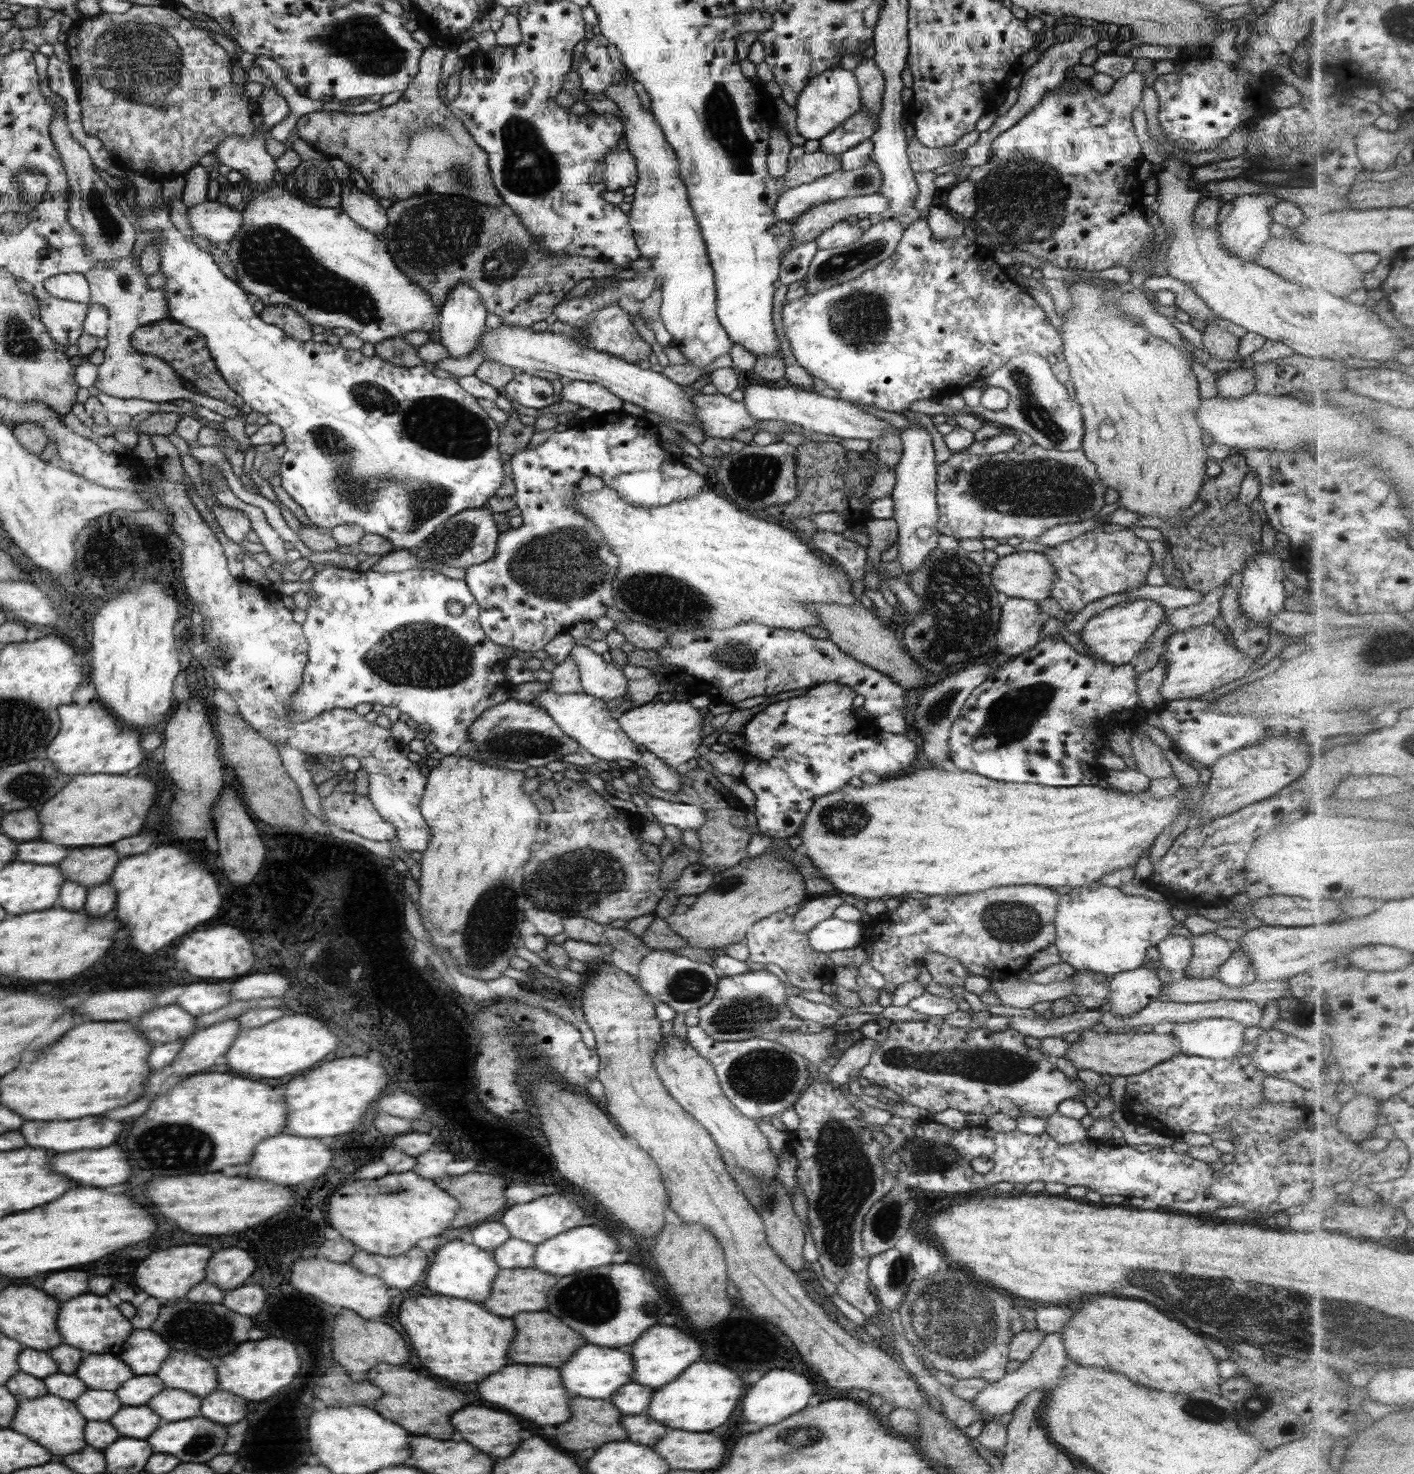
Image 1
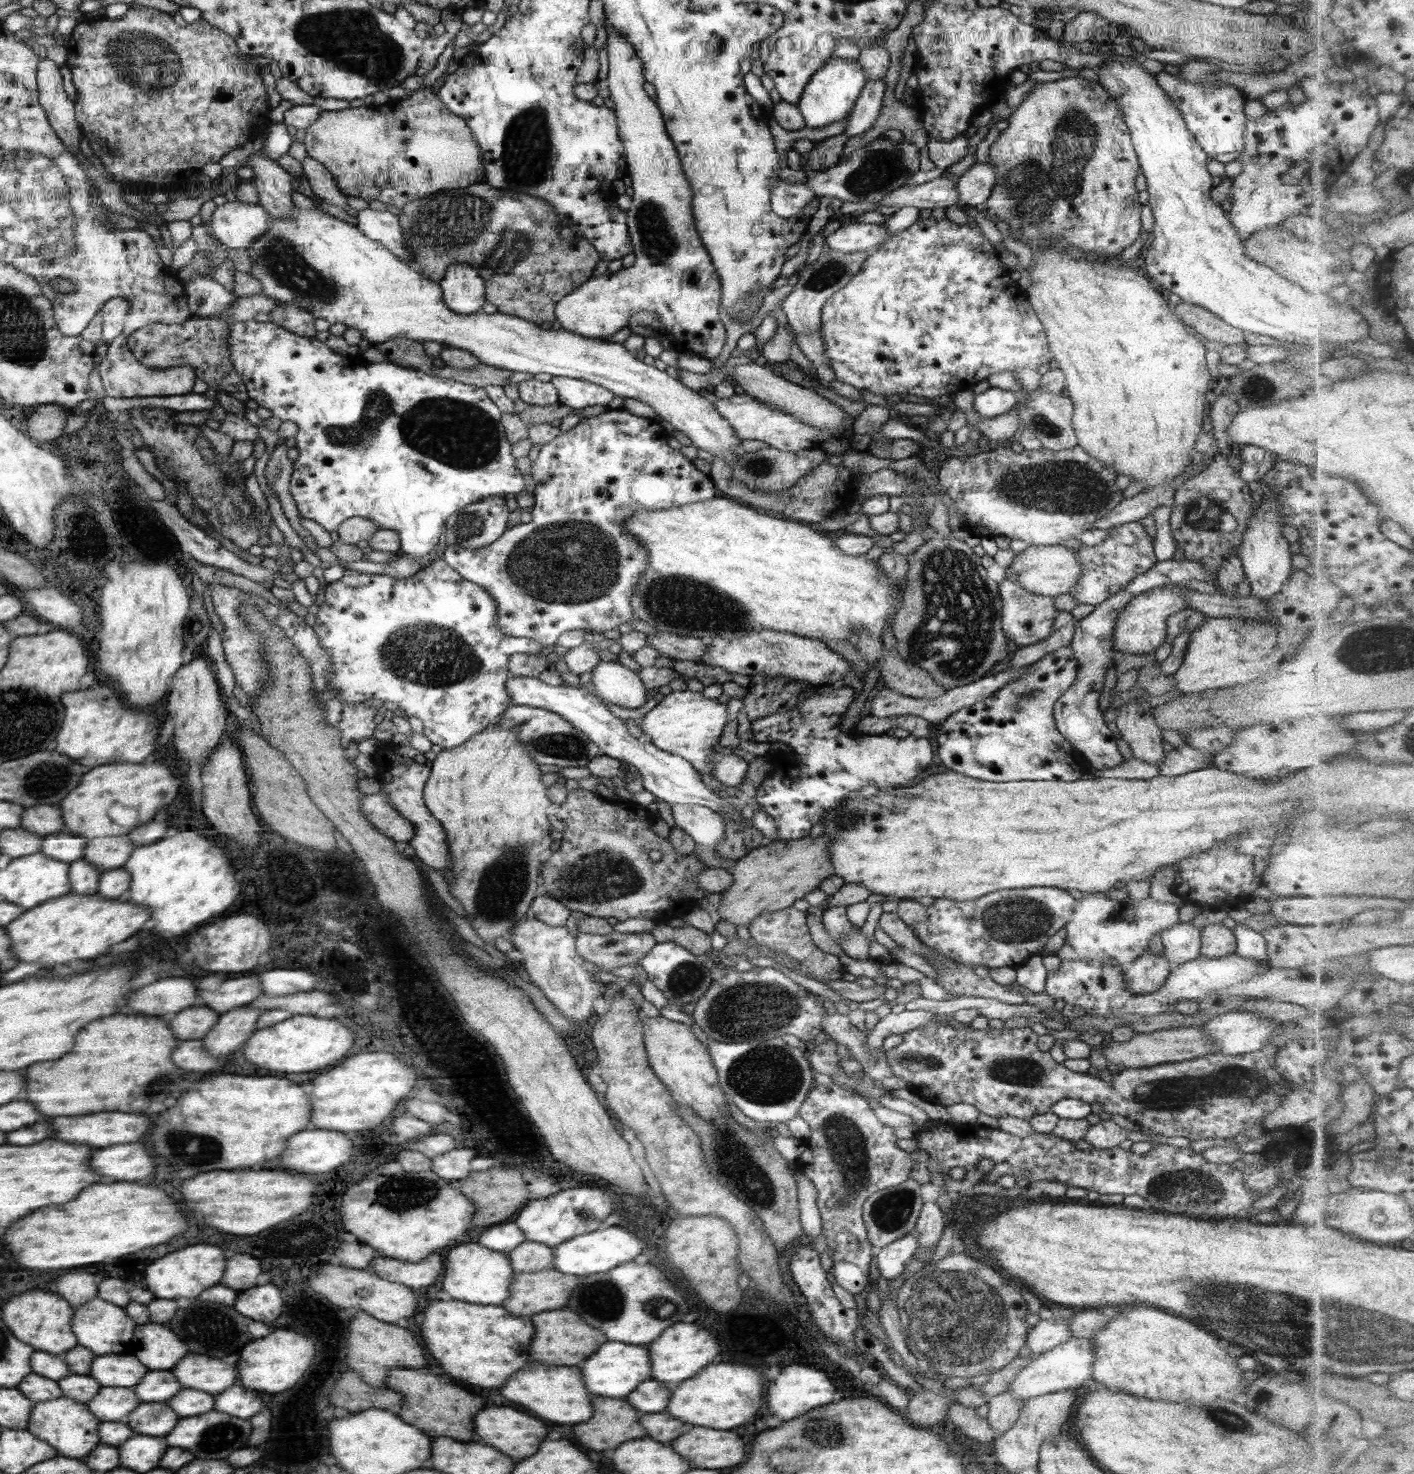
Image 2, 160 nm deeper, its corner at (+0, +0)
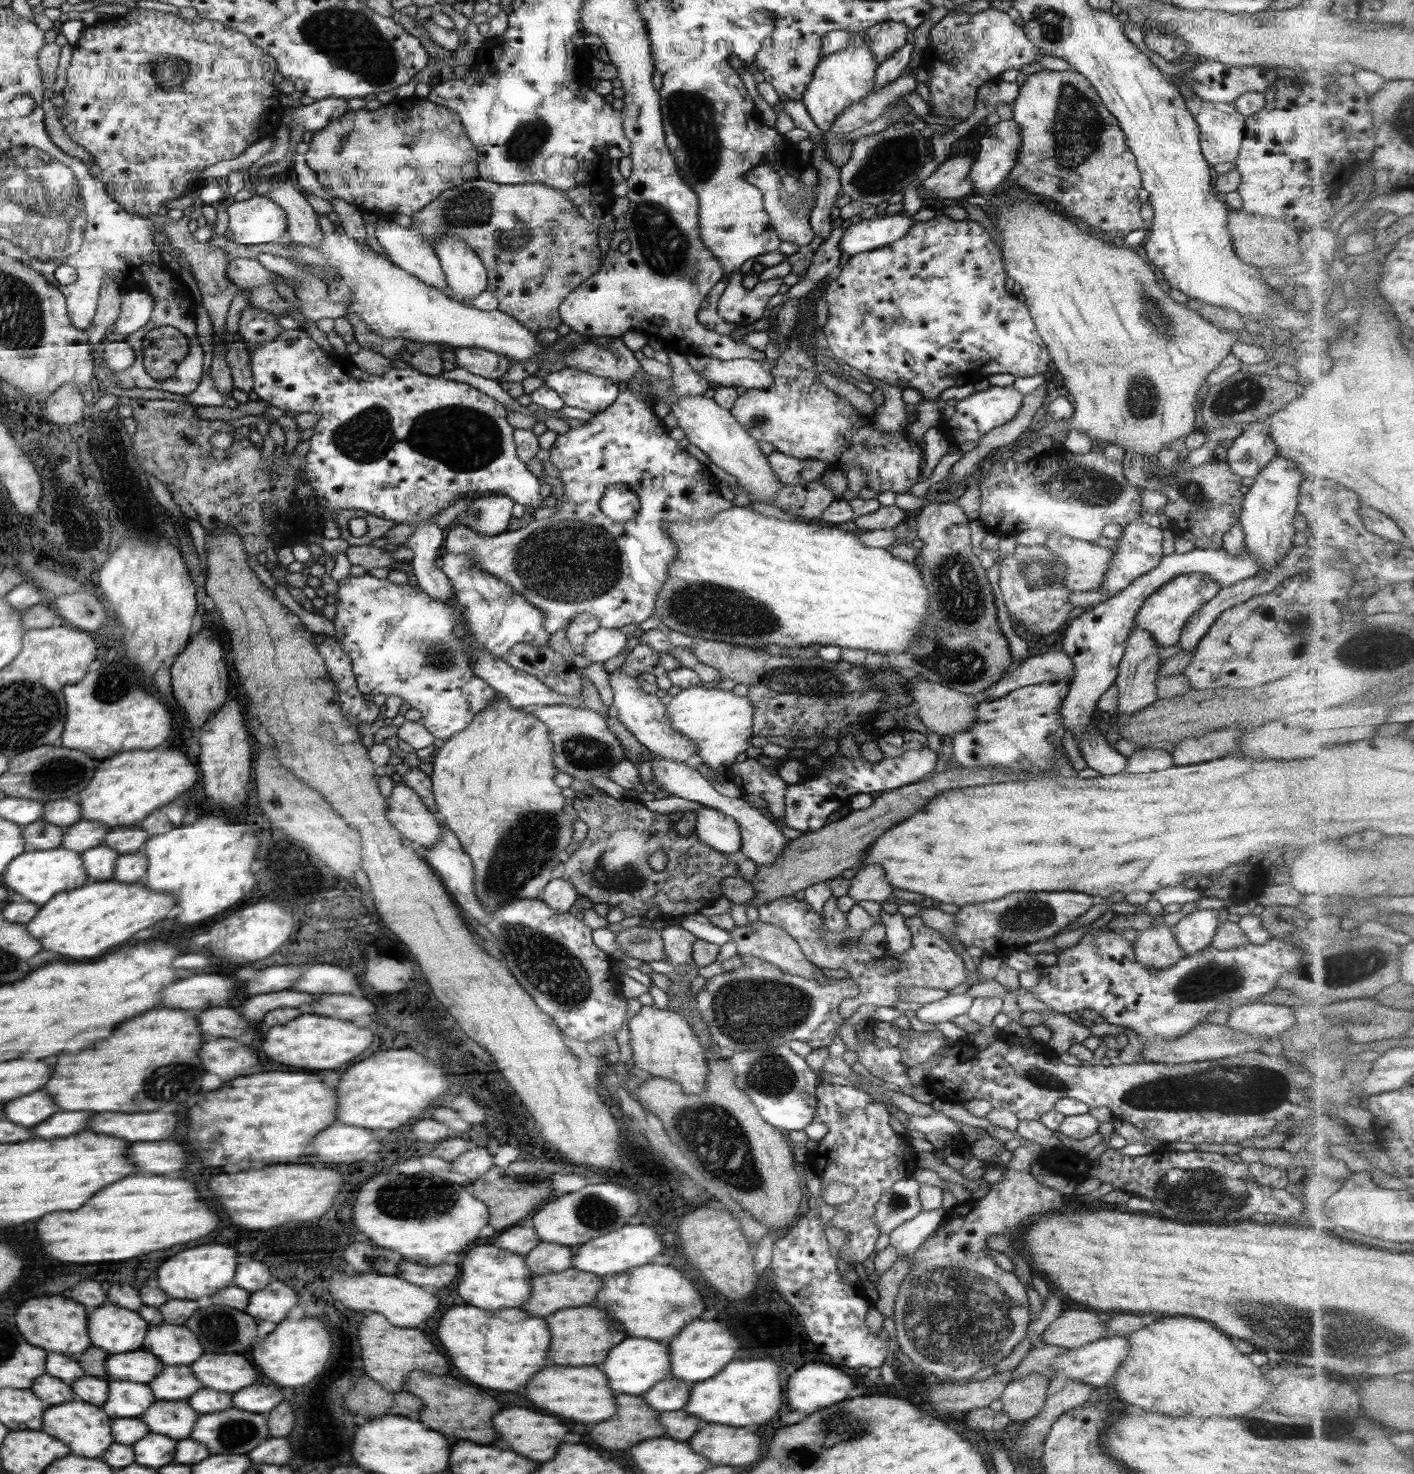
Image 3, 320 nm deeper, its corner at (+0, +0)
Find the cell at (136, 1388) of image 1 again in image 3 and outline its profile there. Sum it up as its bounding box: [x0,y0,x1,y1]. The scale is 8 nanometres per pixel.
[150,1365,202,1401]

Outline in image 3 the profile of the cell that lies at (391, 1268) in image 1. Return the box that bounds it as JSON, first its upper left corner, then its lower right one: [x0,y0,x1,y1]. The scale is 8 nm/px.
[398,1260,459,1288]

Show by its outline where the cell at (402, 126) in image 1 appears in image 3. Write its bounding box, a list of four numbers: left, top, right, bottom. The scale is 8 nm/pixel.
[303,95,479,216]

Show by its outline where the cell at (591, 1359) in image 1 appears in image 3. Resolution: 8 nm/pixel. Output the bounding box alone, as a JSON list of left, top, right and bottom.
[602,1338,671,1394]

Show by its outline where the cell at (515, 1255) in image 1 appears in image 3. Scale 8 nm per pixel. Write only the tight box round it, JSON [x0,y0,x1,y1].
[525,1241,574,1275]

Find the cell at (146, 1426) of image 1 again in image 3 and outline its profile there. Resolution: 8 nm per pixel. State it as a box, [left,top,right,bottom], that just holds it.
[142,1400,198,1440]

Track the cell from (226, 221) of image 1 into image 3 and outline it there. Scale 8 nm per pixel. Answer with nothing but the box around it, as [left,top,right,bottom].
[228,196,289,246]

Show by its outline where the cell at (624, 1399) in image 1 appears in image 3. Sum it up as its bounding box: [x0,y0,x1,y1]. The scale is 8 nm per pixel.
[644,1376,692,1410]

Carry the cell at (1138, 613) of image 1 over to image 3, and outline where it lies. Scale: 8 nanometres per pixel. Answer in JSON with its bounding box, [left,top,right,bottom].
[1134,573,1221,646]

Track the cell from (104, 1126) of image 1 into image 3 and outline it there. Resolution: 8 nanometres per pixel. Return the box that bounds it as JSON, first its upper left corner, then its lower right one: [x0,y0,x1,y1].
[88,1112,180,1142]

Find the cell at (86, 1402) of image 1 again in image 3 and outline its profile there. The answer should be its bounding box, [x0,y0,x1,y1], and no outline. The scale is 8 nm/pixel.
[104,1380,156,1418]

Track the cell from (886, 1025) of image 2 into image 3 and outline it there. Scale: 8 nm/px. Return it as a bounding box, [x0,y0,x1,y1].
[915,993,974,1024]

